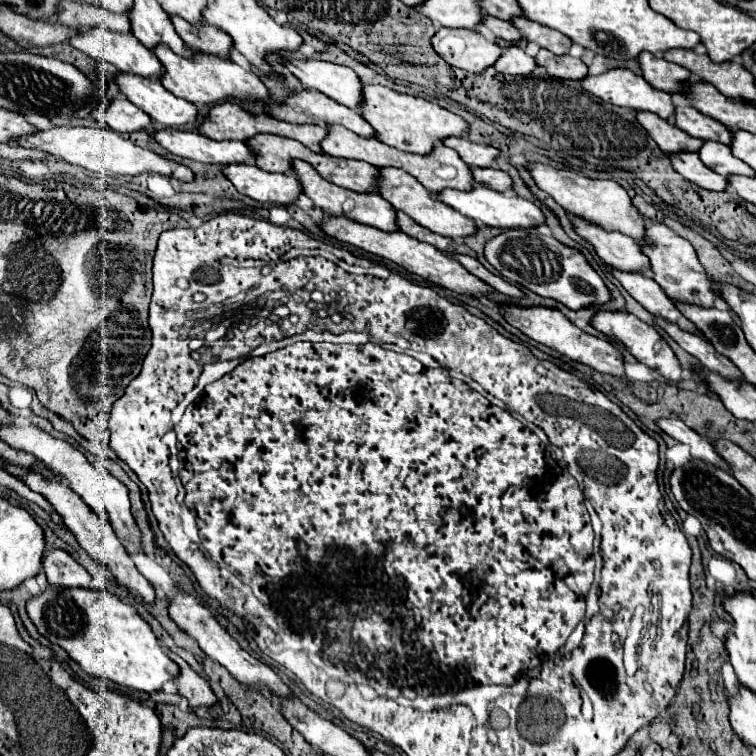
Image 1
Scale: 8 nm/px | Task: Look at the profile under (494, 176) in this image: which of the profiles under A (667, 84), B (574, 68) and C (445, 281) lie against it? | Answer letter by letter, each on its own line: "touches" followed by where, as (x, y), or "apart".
A: apart
B: apart
C: apart

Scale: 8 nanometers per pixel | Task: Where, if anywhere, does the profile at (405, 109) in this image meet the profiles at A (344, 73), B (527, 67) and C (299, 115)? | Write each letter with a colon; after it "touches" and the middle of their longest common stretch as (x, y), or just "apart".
A: touches (363, 97)
B: apart
C: touches (368, 123)

